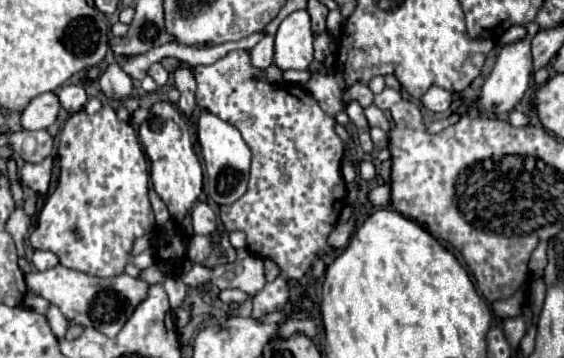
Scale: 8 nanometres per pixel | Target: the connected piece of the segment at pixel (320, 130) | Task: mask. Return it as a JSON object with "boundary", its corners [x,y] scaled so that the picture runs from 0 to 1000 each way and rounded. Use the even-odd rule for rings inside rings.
{"boundary":[[[415,140],[383,168],[376,184],[344,190],[351,296],[379,313],[401,341],[411,341],[447,419],[440,531],[415,570],[390,575],[390,615],[404,648],[426,642],[436,654],[436,693],[443,709],[482,726],[496,749],[493,777],[472,793],[449,830],[449,888],[493,866],[500,855],[500,838],[511,832],[511,782],[535,777],[560,721],[592,709],[592,693],[582,682],[582,659],[596,637],[603,592],[613,575],[617,553],[617,525],[603,486],[610,397],[592,369],[592,330],[582,324],[532,235],[479,235],[468,207],[468,196],[447,179],[440,140]]]}

